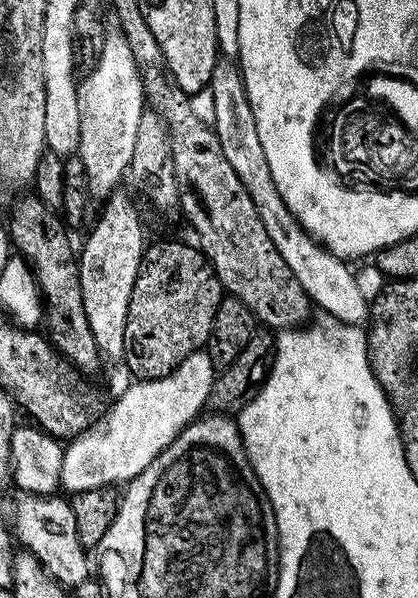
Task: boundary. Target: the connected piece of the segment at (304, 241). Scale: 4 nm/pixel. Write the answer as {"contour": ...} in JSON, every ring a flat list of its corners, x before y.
{"contour":[[219,59,211,75,209,88,213,93,215,119,213,128,219,137,219,145,224,157,235,170,236,176,250,194,254,208,263,222,263,229,274,242,275,249,295,274,296,280,303,286,310,302,319,305,330,318,350,326,364,324,371,313,368,296,364,295,356,277,344,260,310,238,297,223,297,219,287,209,286,203,279,197,278,187,271,177,262,142,259,141,258,126,255,125,254,111,246,97,245,85,241,80,238,66,229,59]]}

